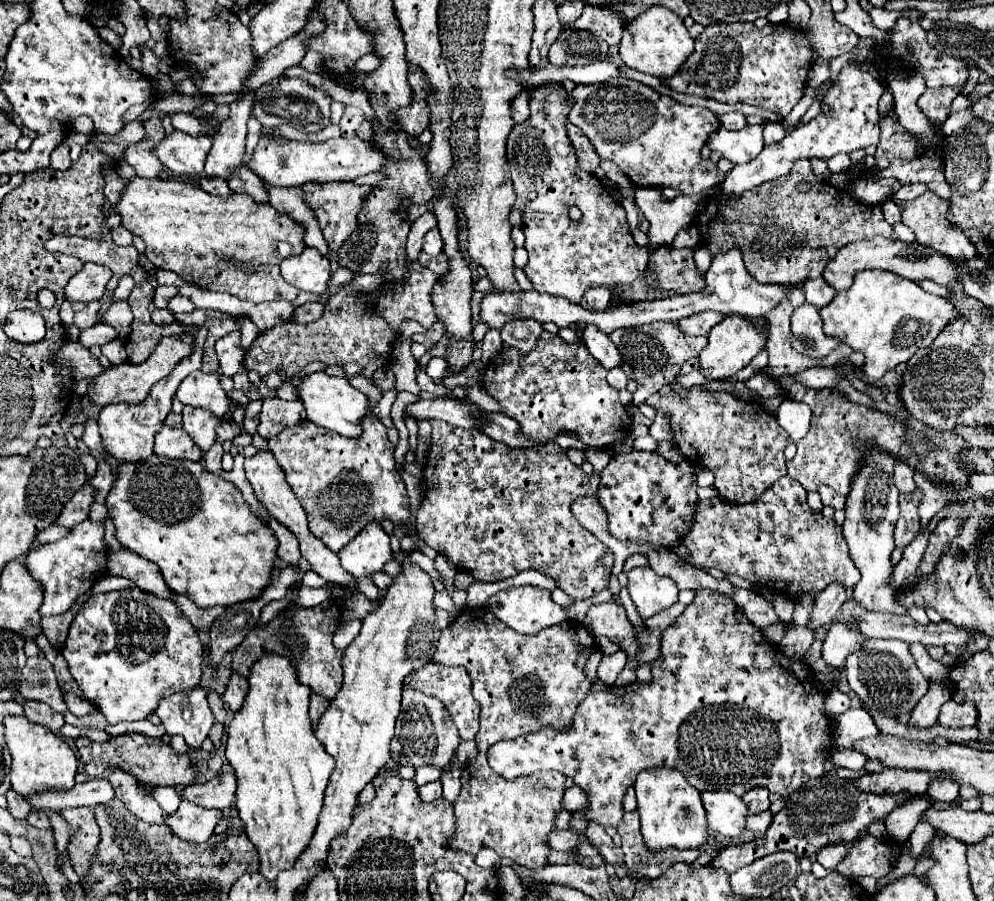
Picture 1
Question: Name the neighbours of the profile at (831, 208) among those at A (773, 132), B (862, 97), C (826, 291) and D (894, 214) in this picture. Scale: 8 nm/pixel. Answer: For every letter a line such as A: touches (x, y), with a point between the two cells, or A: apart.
A: apart
B: touches (765, 182)
C: touches (811, 278)
D: touches (883, 215)

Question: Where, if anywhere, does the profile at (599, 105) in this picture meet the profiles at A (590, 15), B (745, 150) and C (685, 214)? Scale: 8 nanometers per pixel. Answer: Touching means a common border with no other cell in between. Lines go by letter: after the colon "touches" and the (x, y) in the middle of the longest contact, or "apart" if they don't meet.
A: apart
B: touches (710, 133)
C: touches (650, 186)

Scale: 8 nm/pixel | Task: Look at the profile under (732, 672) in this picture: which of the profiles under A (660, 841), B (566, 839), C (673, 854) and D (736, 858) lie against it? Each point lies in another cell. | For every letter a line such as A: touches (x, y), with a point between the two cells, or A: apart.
A: touches (672, 768)
B: touches (579, 837)
C: touches (621, 820)
D: touches (806, 781)

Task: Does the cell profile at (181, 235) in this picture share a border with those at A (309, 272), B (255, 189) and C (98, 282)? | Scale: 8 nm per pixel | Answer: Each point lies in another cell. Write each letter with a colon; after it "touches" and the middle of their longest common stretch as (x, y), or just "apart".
A: touches (282, 275)
B: touches (251, 199)
C: apart

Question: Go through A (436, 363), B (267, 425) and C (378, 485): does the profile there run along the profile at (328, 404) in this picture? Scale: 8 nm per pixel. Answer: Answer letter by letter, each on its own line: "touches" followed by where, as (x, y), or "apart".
A: apart
B: touches (302, 404)
C: touches (337, 432)

